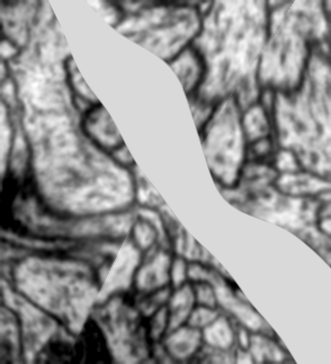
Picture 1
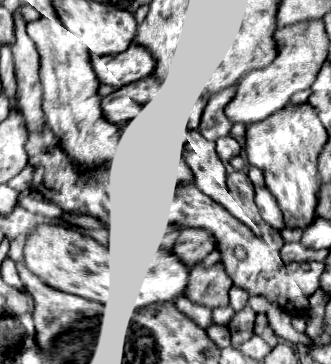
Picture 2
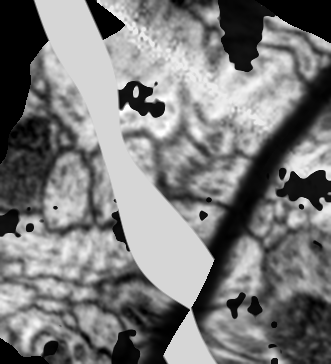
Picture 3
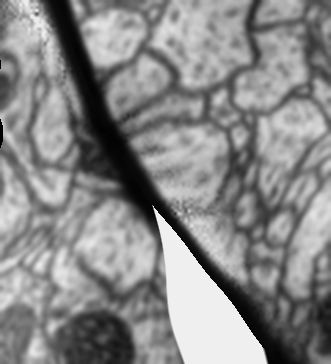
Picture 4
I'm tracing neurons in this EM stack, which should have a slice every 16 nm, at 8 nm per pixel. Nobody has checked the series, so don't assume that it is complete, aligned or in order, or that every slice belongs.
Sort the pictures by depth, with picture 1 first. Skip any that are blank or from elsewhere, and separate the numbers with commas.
1, 4, 3, 2

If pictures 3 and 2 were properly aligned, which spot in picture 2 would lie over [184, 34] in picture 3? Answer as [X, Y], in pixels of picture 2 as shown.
[300, 72]

